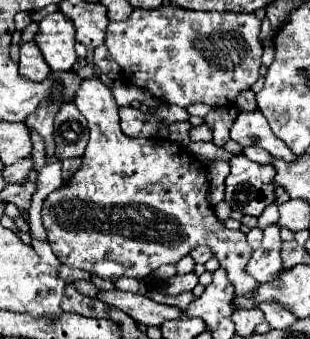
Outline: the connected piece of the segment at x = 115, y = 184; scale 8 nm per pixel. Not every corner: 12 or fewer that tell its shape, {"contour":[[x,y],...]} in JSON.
{"contour":[[81,81],[83,165],[41,211],[57,259],[143,279],[207,245],[251,297],[253,249],[203,163],[125,137]]}

